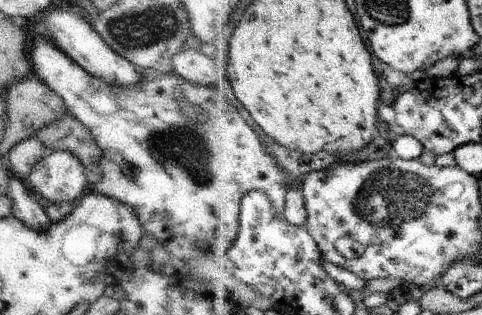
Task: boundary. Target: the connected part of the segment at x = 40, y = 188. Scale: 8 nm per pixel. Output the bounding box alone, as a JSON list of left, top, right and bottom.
[26,150,90,202]

